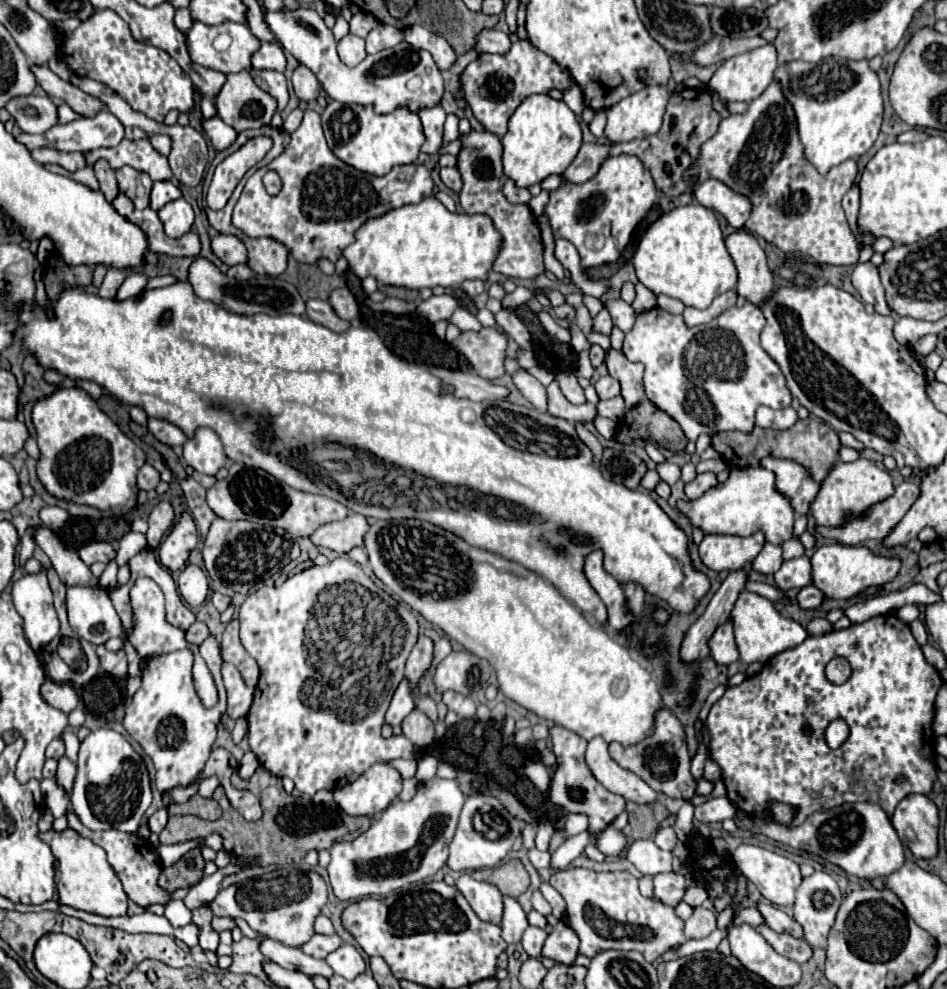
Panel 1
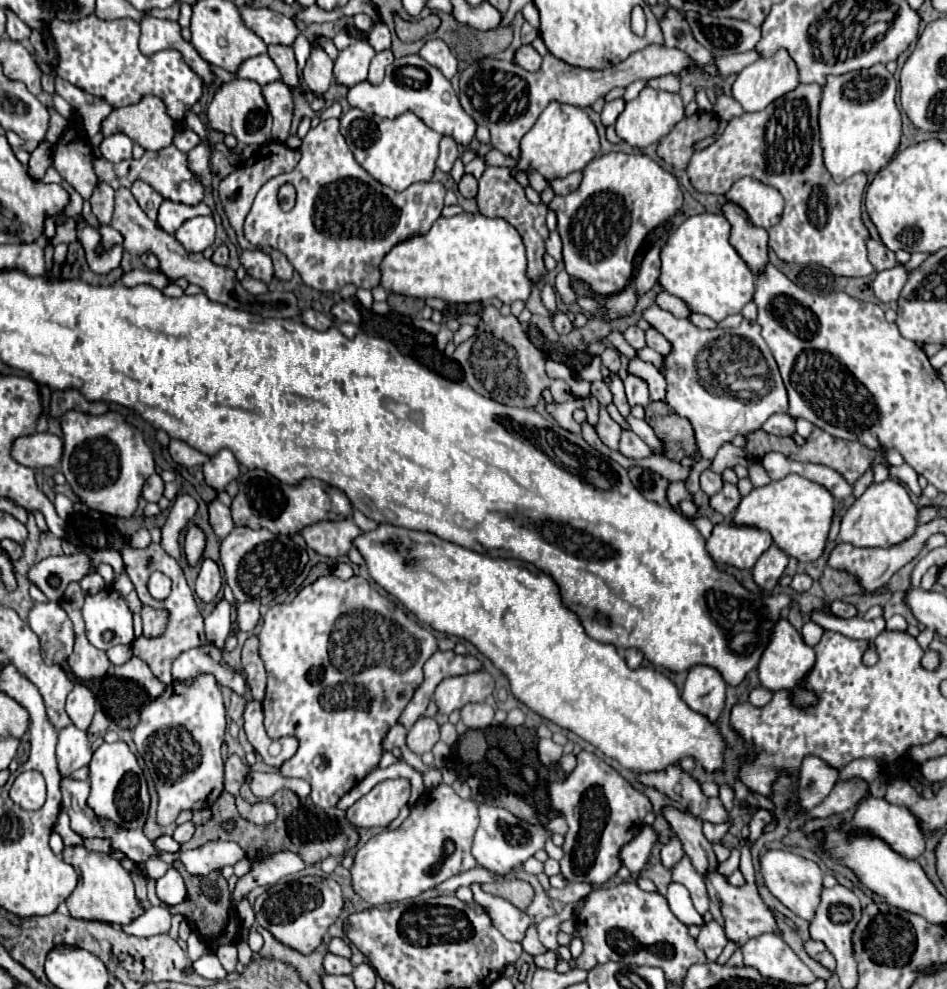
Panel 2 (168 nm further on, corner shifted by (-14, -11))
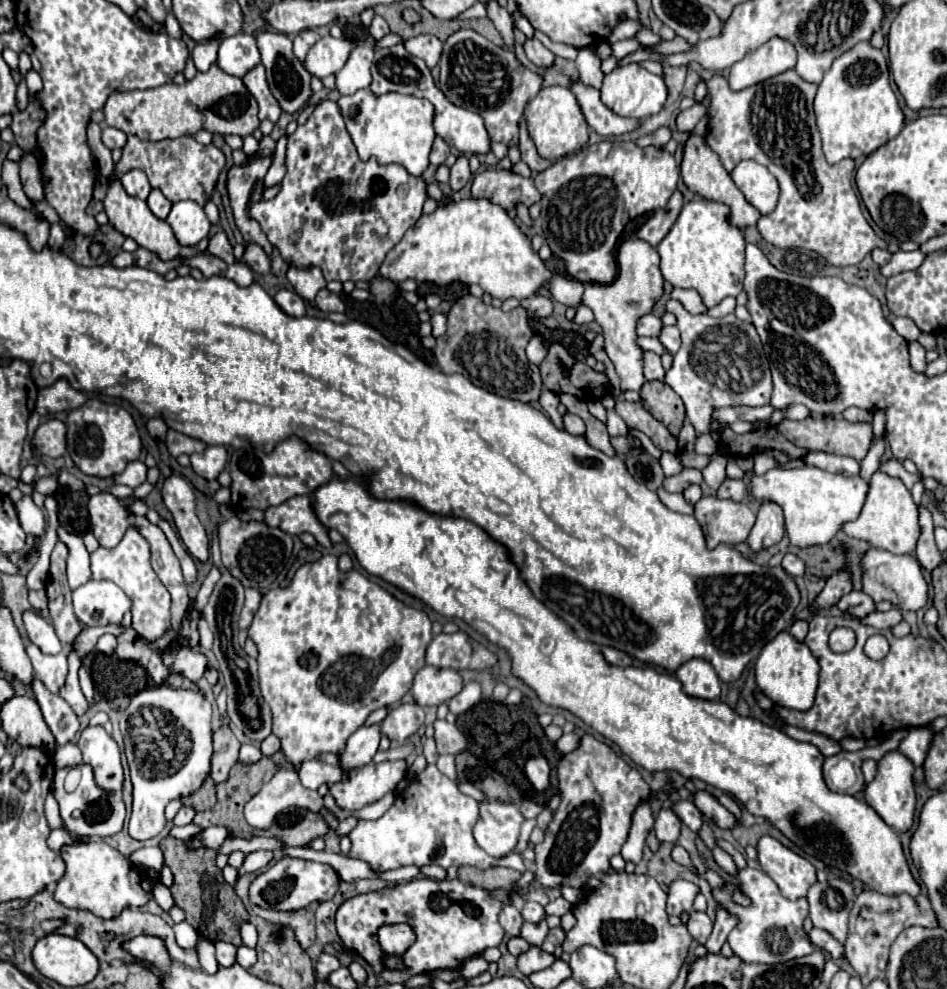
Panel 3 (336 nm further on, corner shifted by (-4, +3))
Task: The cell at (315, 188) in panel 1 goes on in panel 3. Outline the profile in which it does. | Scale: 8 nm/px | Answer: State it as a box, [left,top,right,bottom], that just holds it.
[248,102,428,282]

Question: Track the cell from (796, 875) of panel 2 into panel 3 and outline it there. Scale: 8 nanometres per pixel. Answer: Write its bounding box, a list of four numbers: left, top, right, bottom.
[758,836,816,900]

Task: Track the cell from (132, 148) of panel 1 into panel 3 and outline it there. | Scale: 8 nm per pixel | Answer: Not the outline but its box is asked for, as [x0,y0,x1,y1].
[116,136,224,206]

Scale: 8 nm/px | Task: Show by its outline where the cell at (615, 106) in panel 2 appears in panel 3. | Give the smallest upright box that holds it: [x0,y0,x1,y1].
[576,48,602,90]

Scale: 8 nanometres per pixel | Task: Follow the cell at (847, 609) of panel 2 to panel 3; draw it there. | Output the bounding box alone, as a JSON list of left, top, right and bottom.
[836,590,876,618]

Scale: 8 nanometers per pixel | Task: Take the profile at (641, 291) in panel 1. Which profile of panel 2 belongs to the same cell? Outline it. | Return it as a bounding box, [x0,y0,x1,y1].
[656,292,690,318]

